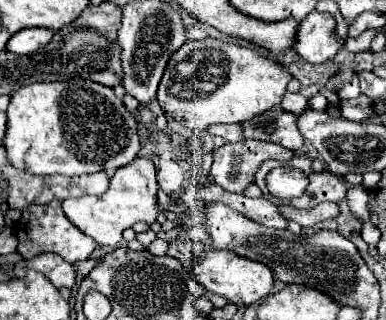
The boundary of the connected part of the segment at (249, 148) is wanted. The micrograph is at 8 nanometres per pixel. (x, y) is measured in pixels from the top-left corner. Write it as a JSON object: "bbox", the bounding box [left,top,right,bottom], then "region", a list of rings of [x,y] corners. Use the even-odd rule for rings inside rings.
{"bbox":[212,141,292,193],"region":[[[238,141],[228,143],[212,151],[212,177],[214,181],[232,193],[242,193],[250,183],[254,183],[254,173],[258,165],[266,159],[290,159],[292,151],[282,149],[282,145],[266,141]]]}

